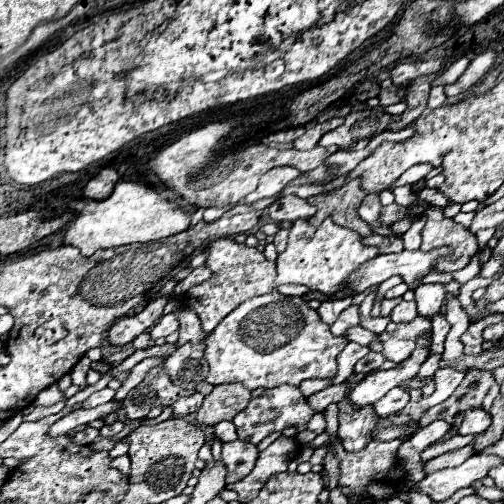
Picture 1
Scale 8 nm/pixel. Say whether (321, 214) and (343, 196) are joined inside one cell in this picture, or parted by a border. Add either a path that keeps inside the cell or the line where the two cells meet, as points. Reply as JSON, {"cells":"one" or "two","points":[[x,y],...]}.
{"cells":"one","points":[[331,205]]}

